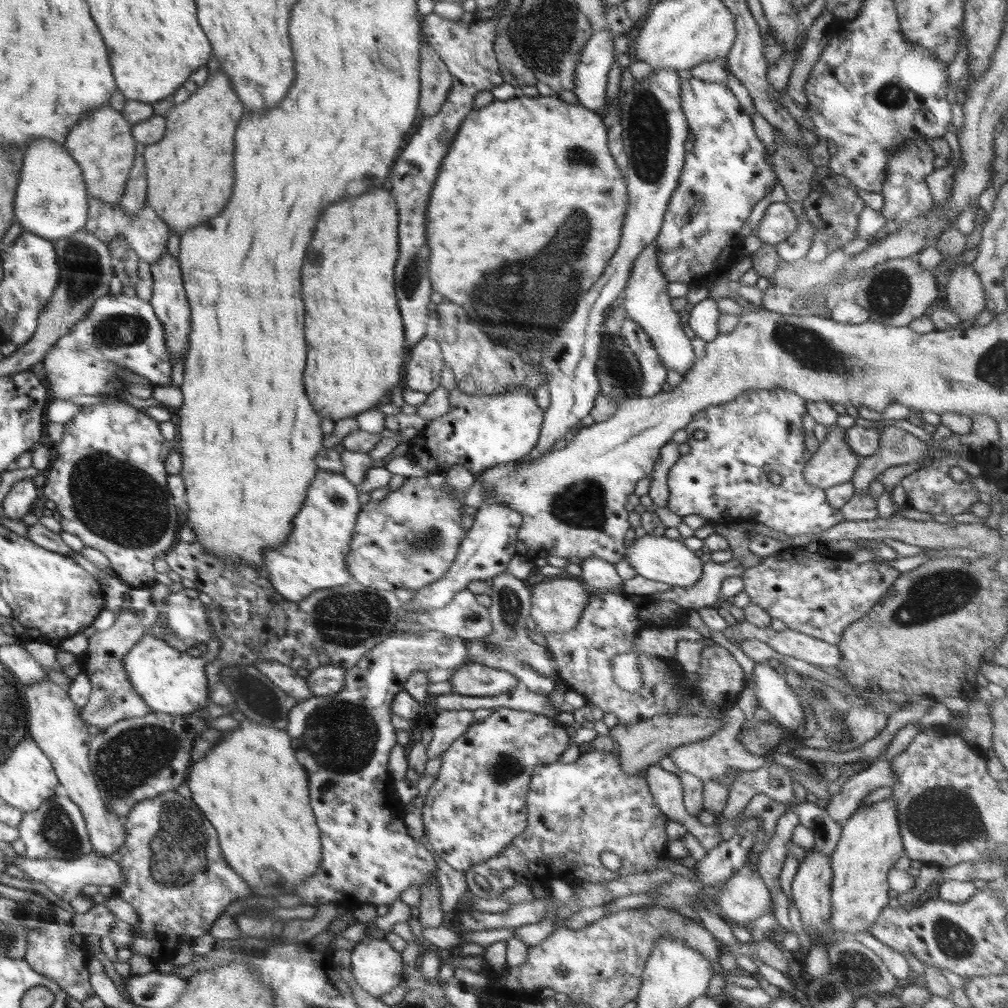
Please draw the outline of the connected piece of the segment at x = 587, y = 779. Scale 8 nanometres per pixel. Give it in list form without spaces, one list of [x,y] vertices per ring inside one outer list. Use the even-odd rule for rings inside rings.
[[[591,751],[583,756],[579,756],[576,762],[570,762],[570,764],[560,764],[556,761],[548,765],[538,765],[530,777],[530,784],[528,785],[528,793],[526,793],[526,808],[527,808],[527,825],[524,831],[520,833],[510,846],[506,847],[498,856],[491,858],[488,861],[477,864],[472,868],[469,868],[465,871],[466,885],[470,893],[473,893],[475,896],[484,899],[494,899],[498,898],[499,894],[515,887],[518,884],[526,884],[528,887],[532,885],[542,885],[543,889],[550,894],[550,885],[551,880],[562,880],[564,884],[567,884],[568,887],[575,890],[577,886],[583,886],[584,883],[598,883],[600,881],[610,881],[618,879],[622,876],[628,876],[634,873],[649,872],[649,870],[657,870],[658,860],[660,858],[666,857],[666,850],[668,848],[668,837],[666,835],[666,822],[667,816],[660,810],[660,807],[654,802],[652,793],[648,788],[648,784],[645,782],[645,779],[640,776],[626,776],[622,770],[620,770],[620,765],[618,765],[617,757],[612,753],[600,752],[600,751]],[[604,852],[613,852],[620,858],[621,864],[620,868],[617,870],[606,869],[600,861],[600,856]],[[474,876],[482,876],[488,884],[490,884],[490,890],[483,890],[477,884],[474,884]]]

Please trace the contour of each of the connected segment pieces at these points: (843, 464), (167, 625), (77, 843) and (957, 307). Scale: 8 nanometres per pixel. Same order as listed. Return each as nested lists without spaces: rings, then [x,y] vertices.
[[[834,423],[824,442],[804,466],[804,479],[814,487],[828,489],[840,482],[851,481],[861,458],[846,443],[846,432]]]
[[[182,589],[166,598],[166,608],[158,615],[157,624],[153,627],[153,634],[163,640],[163,634],[172,632],[185,643],[209,643],[214,639],[208,625],[206,606],[198,599],[198,589]]]
[[[61,784],[54,791],[52,799],[42,802],[36,810],[24,812],[18,827],[19,838],[26,847],[24,858],[72,860],[93,852],[85,815],[82,814],[77,803],[70,800],[66,789]]]
[[[956,266],[950,279],[946,285],[945,304],[960,315],[962,322],[976,324],[978,314],[985,310],[985,294],[978,274],[971,266]]]

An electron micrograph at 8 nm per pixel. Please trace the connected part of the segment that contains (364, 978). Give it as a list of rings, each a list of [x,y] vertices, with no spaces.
[[[375,934],[362,939],[350,956],[356,982],[376,998],[390,992],[405,975],[401,953],[394,950],[384,936]]]

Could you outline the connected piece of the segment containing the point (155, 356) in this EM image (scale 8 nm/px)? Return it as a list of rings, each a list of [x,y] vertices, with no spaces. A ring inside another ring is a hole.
[[[137,294],[100,296],[88,316],[76,322],[72,330],[44,354],[42,362],[54,401],[69,401],[78,394],[118,396],[118,389],[122,389],[118,378],[120,369],[144,375],[156,385],[170,386],[172,380],[173,366],[166,349],[162,321],[149,301]]]

